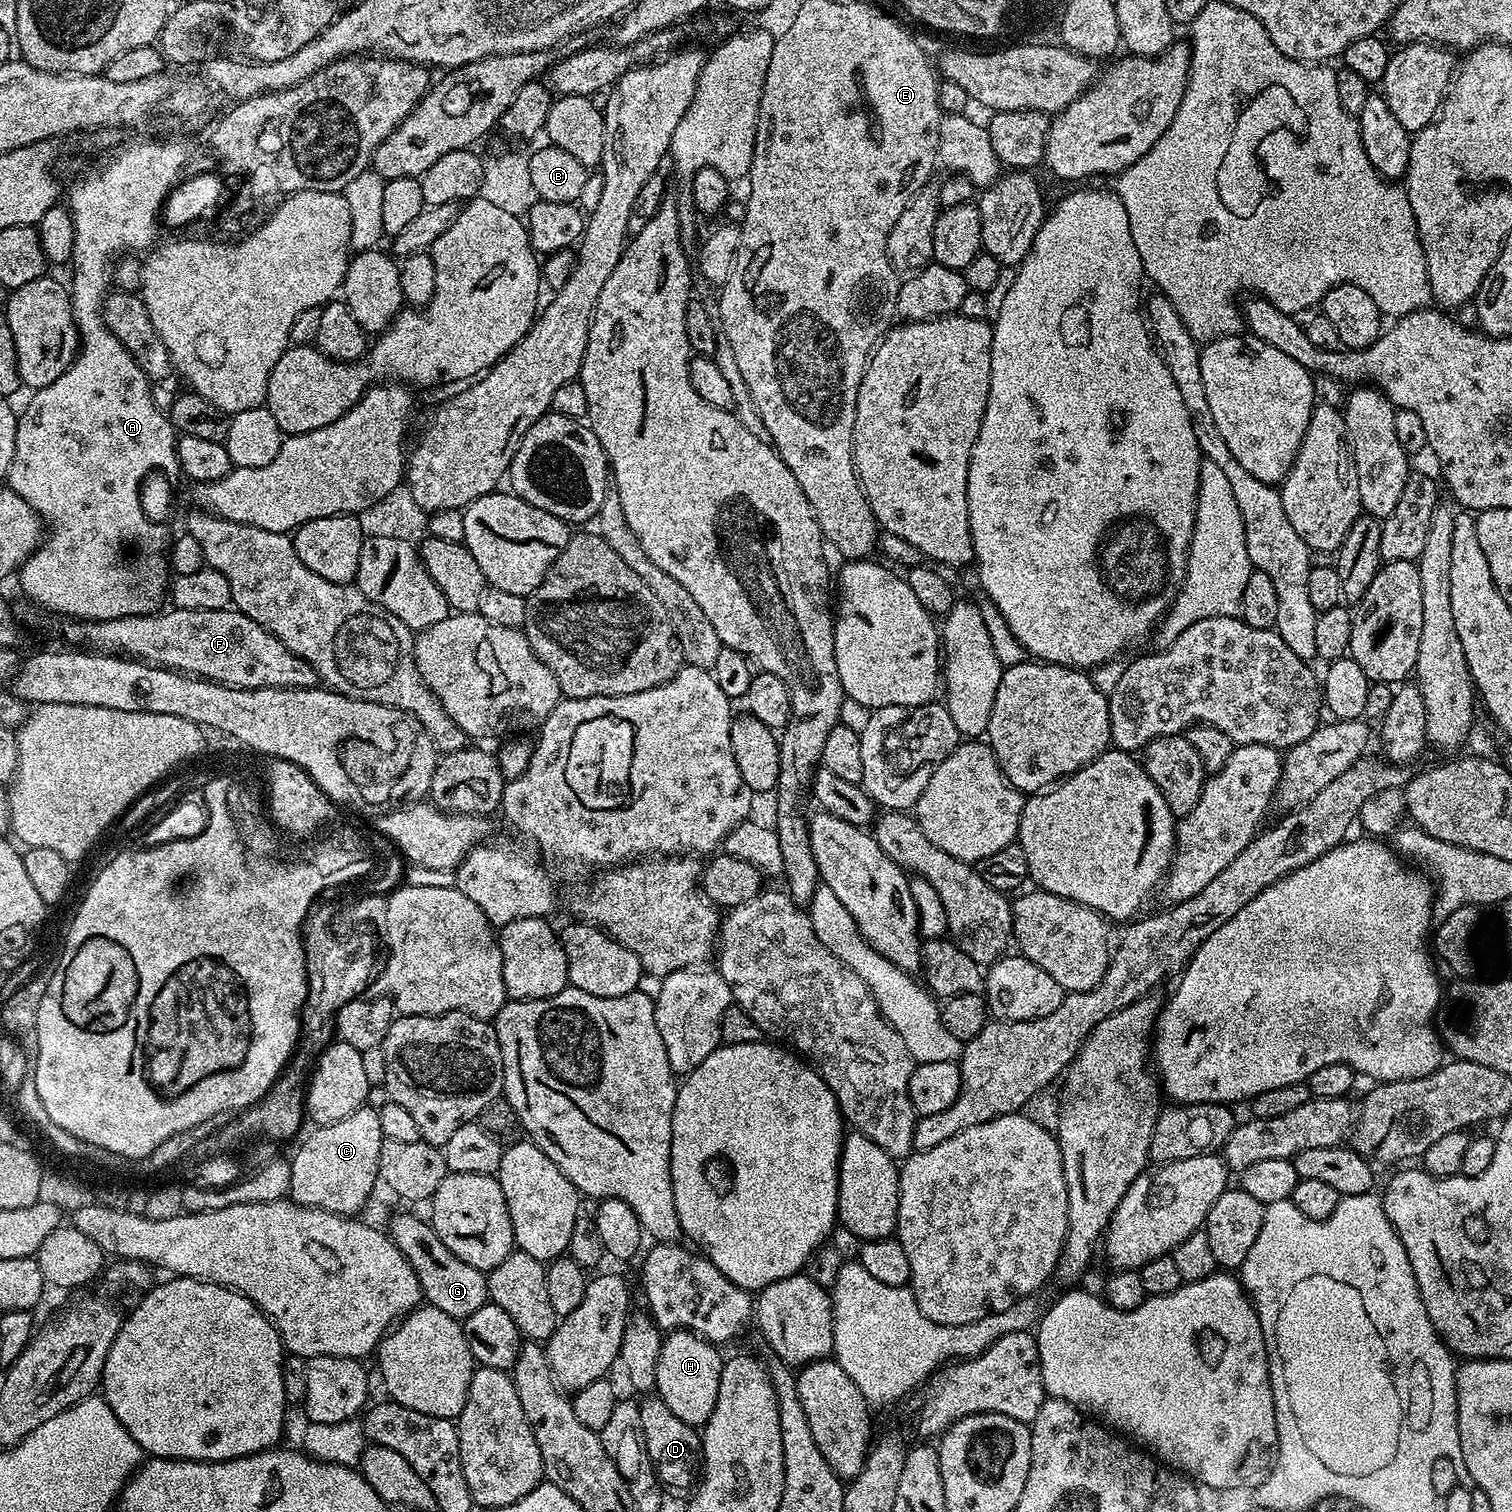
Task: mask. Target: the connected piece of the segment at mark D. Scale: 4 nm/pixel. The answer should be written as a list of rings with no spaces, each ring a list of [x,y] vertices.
[[[648,1394],[639,1401],[640,1413],[642,1414],[642,1434],[646,1434],[646,1450],[650,1454],[650,1462],[656,1467],[656,1476],[665,1489],[688,1488],[691,1489],[697,1483],[702,1472],[702,1436],[693,1425],[682,1422],[670,1406],[655,1394]]]

